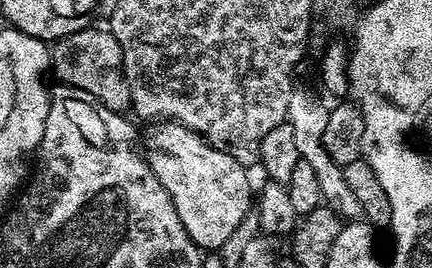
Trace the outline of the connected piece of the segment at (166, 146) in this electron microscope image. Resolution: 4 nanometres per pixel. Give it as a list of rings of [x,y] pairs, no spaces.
[[[159,121],[148,127],[151,128],[148,129],[147,136],[143,139],[144,145],[147,146],[145,158],[151,166],[151,172],[157,177],[157,181],[161,181],[165,193],[169,193],[177,209],[177,217],[181,217],[181,225],[185,225],[196,247],[220,249],[237,229],[237,225],[241,224],[248,211],[252,210],[253,191],[251,195],[251,183],[247,180],[248,168],[242,167],[237,160],[229,157],[229,153],[221,153],[221,149],[210,147],[197,132],[190,131],[182,123]]]

